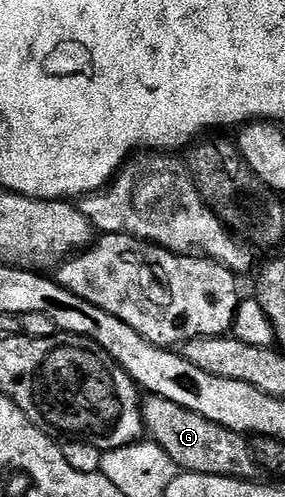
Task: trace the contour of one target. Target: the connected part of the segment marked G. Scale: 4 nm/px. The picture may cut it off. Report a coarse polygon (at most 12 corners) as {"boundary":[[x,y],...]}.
{"boundary":[[147,396],[145,436],[179,470],[255,476],[247,438]]}

